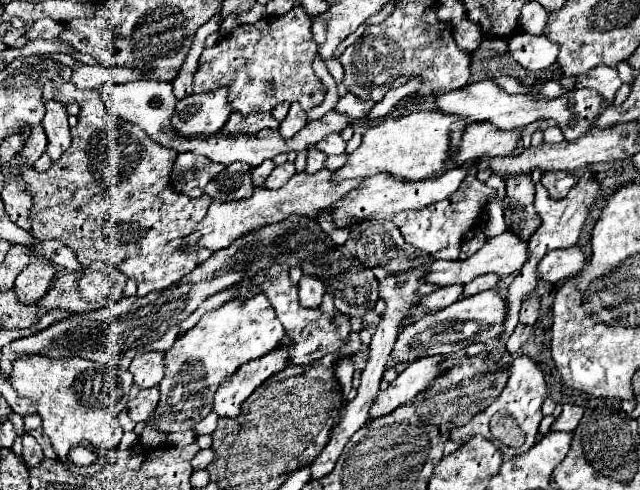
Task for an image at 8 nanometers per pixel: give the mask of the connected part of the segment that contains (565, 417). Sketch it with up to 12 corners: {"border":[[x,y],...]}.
{"border":[[564,404],[562,416],[552,424],[552,430],[572,432],[584,408]]}

